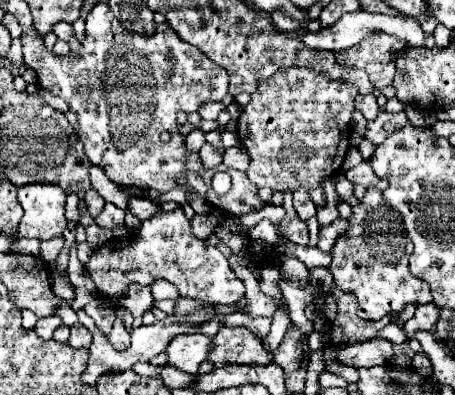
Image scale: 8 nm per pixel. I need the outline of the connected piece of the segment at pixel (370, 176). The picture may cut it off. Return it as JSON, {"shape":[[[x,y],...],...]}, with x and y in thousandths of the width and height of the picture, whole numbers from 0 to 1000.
{"shape":[[[798,410],[778,425],[767,428],[758,446],[774,463],[785,463],[809,476],[815,466],[829,471],[837,484],[844,484],[855,463],[851,456],[833,453],[809,410]]]}

